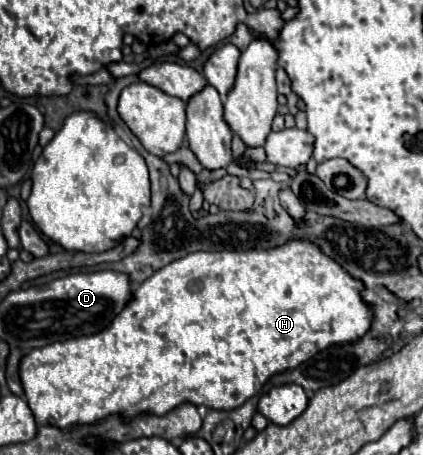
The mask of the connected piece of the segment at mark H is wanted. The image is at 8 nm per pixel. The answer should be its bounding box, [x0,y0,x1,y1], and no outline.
[21,241,371,429]

